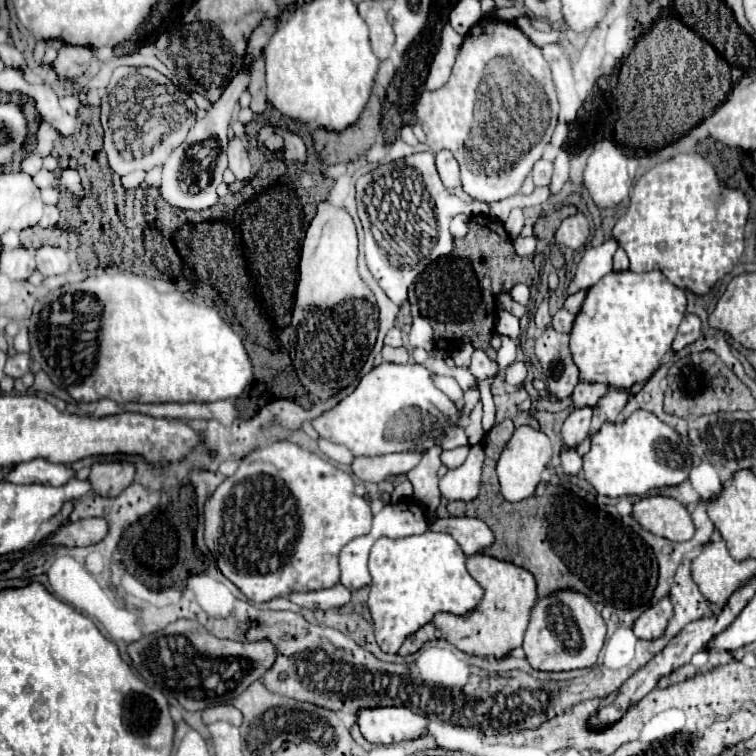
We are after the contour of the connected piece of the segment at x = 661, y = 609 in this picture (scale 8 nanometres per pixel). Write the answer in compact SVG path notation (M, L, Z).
M669 596L661 598L657 604L649 606L633 624L633 632L637 638L645 638L645 640L651 640L651 638L657 638L663 634L665 626L667 626L667 620L671 618L671 612L673 612L673 606L669 602Z

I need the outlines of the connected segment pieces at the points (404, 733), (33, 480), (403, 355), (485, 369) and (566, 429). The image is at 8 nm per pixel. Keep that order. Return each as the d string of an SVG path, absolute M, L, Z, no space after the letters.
M407 706L363 708L357 712L357 726L371 744L393 744L425 734L427 718Z
M43 458L17 464L7 476L13 484L47 484L47 486L65 486L77 472L67 464L53 464Z
M383 346L383 360L385 362L395 362L395 364L405 364L409 360L409 352L405 346L401 348L391 348L391 346Z
M475 350L473 352L473 358L471 358L471 374L475 376L475 378L487 378L487 376L497 376L497 364L495 362L491 362L489 358L487 358L487 354L483 352L483 350Z
M583 406L583 408L575 408L569 418L563 424L563 446L571 446L575 448L587 434L591 428L591 414L593 408L591 406Z

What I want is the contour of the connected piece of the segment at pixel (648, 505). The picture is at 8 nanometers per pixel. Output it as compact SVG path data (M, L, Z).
M645 496L633 504L633 518L649 532L667 540L693 538L695 524L689 510L671 496Z

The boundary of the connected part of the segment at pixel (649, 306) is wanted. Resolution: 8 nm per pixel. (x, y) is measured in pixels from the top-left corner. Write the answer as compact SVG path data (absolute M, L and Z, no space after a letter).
M625 270L603 276L599 284L589 288L583 308L579 310L571 330L571 354L579 368L581 380L603 382L607 386L611 384L617 388L633 388L635 384L647 380L657 370L659 360L667 354L677 334L677 326L685 316L685 306L687 306L685 292L669 284L659 270L645 274Z

